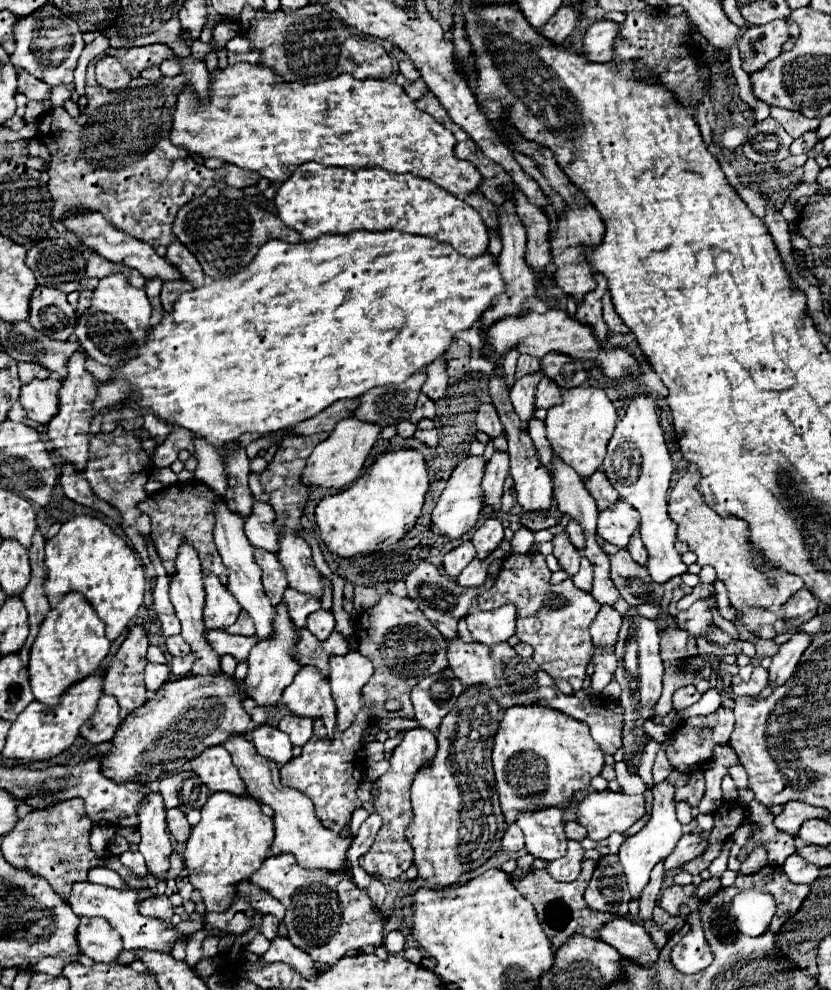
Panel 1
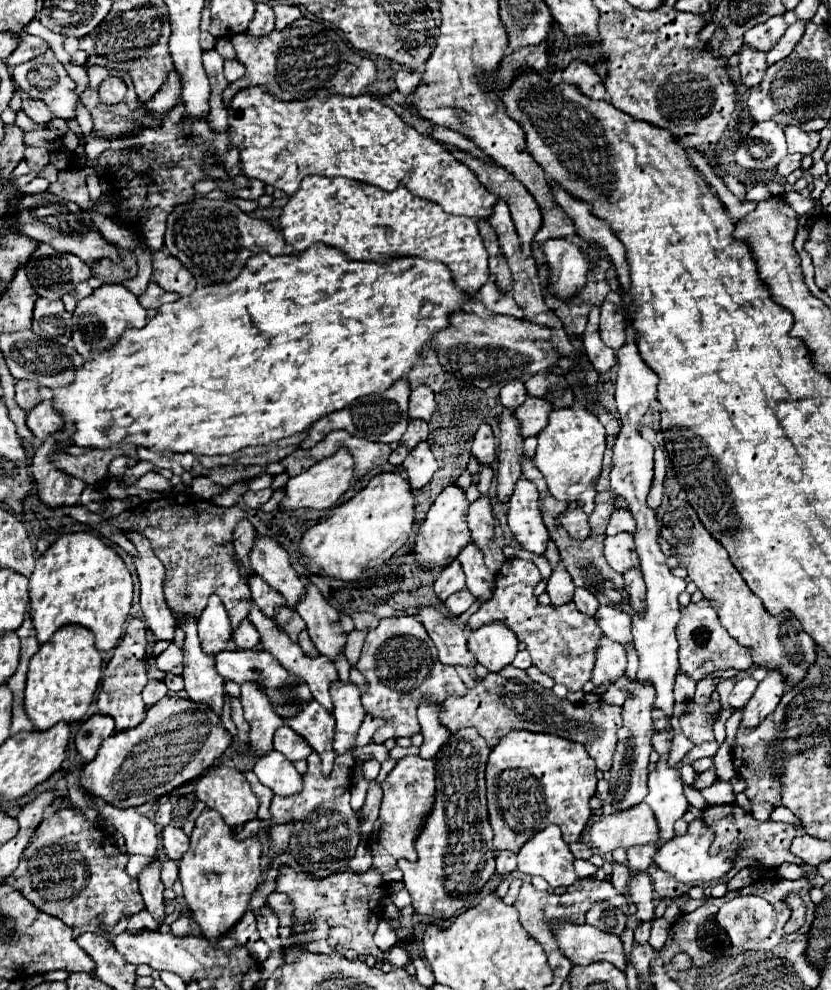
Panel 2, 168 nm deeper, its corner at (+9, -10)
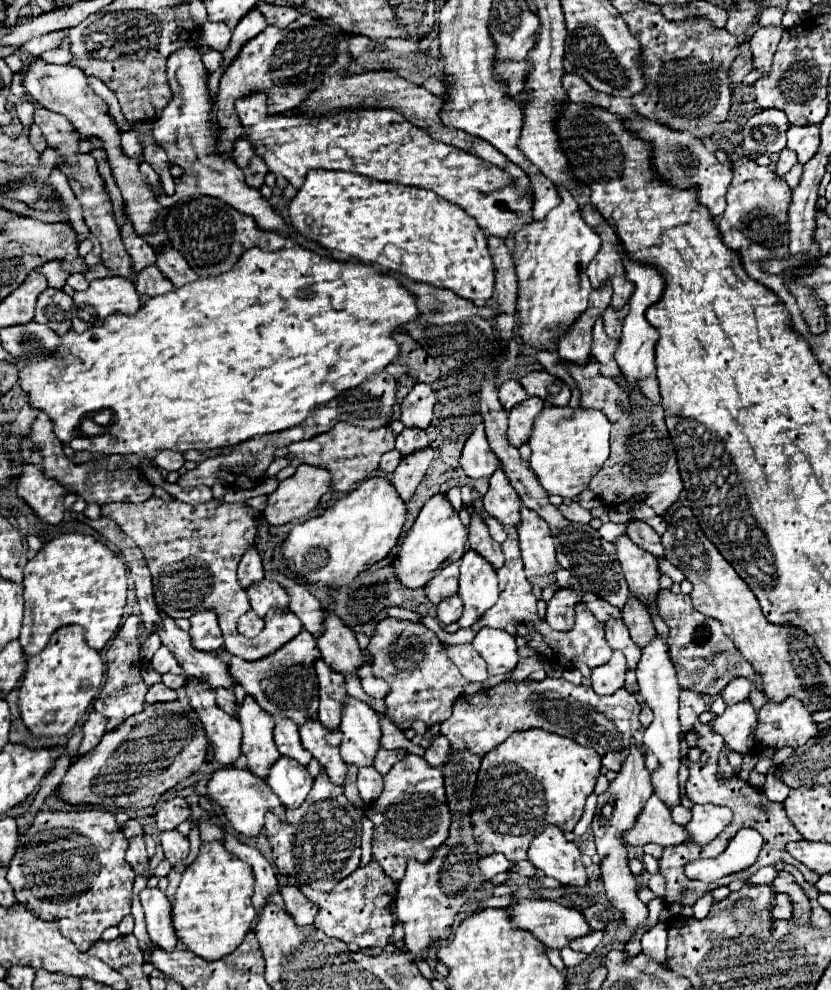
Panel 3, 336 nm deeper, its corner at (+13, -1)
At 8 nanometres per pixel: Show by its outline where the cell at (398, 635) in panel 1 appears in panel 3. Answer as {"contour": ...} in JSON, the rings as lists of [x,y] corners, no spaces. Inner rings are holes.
{"contour":[[[386,617],[376,625],[368,643],[372,655],[372,673],[390,685],[386,703],[386,717],[402,731],[414,721],[424,721],[428,727],[442,723],[452,713],[452,703],[464,693],[468,681],[454,667],[454,663],[442,651],[442,643],[434,631],[422,623],[400,621]]]}

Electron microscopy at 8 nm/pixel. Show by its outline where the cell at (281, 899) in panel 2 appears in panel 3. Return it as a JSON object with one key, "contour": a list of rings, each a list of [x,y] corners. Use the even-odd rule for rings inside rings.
{"contour":[[[296,885],[280,887],[280,895],[284,899],[286,911],[292,915],[296,925],[310,925],[312,923],[314,915],[318,913],[318,907],[314,903],[310,903]]]}

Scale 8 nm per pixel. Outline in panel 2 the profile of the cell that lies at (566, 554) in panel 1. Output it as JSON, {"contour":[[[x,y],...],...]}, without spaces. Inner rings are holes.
{"contour":[[[560,562],[556,566],[556,570],[552,572],[552,576],[548,580],[548,586],[546,586],[546,592],[552,600],[552,606],[562,606],[562,604],[572,602],[574,588],[576,586],[572,586],[572,578],[568,578],[568,572],[564,570],[564,566]]]}

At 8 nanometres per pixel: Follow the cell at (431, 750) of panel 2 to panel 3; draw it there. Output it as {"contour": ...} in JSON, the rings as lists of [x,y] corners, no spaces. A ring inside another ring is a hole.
{"contour":[[[438,735],[438,737],[432,739],[430,747],[426,749],[424,759],[426,759],[432,767],[440,767],[440,765],[444,765],[444,759],[446,759],[446,753],[448,753],[448,751],[450,751],[448,739],[446,739],[444,735]]]}

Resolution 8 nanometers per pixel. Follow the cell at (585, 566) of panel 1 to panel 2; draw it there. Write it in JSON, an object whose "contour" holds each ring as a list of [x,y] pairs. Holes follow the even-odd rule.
{"contour":[[[576,588],[574,592],[574,604],[576,608],[582,612],[582,614],[588,614],[588,616],[594,616],[598,612],[598,600],[592,592],[584,590],[584,588]]]}

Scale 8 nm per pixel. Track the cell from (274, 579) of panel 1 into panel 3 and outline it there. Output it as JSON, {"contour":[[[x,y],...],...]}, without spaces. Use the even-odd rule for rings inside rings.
{"contour":[[[262,579],[258,583],[252,583],[248,587],[248,599],[256,615],[264,617],[270,609],[286,609],[288,607],[288,595],[286,591],[270,579]]]}

